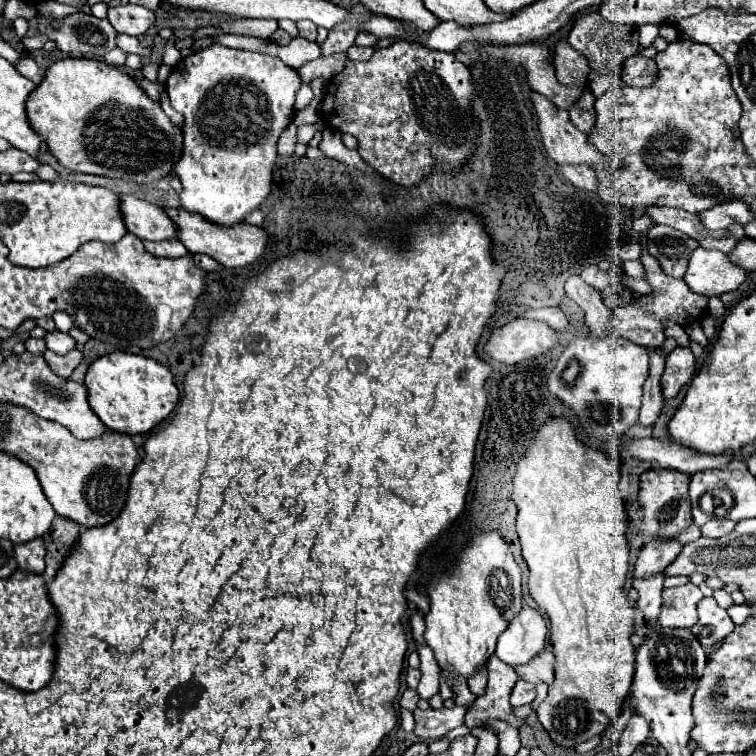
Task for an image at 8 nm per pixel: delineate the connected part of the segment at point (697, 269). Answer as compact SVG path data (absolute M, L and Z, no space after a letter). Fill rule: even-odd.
M697 247L691 255L685 283L699 295L723 295L727 291L739 289L745 281L745 271L729 261L729 257L721 251L709 251Z

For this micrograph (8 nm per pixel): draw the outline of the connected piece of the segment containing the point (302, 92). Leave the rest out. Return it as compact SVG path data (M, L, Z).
M303 85L303 87L299 89L299 93L297 93L297 103L295 103L295 107L297 107L299 111L303 111L303 109L311 103L311 99L313 99L311 87L309 87L309 85Z

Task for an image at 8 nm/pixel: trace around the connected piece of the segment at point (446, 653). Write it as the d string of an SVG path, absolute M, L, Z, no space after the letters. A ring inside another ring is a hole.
M481 533L459 555L455 571L435 577L429 587L431 609L425 615L425 641L433 649L435 659L449 687L455 677L469 679L481 665L487 665L495 653L499 633L509 627L523 605L521 569L511 565L511 551L499 533Z

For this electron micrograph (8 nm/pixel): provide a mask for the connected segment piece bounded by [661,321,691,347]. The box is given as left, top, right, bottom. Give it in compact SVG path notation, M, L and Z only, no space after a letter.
M661 321L663 323L663 327L665 327L665 335L667 337L673 337L679 345L689 345L689 335L687 335L687 331L679 325L679 323L675 323L675 321Z

